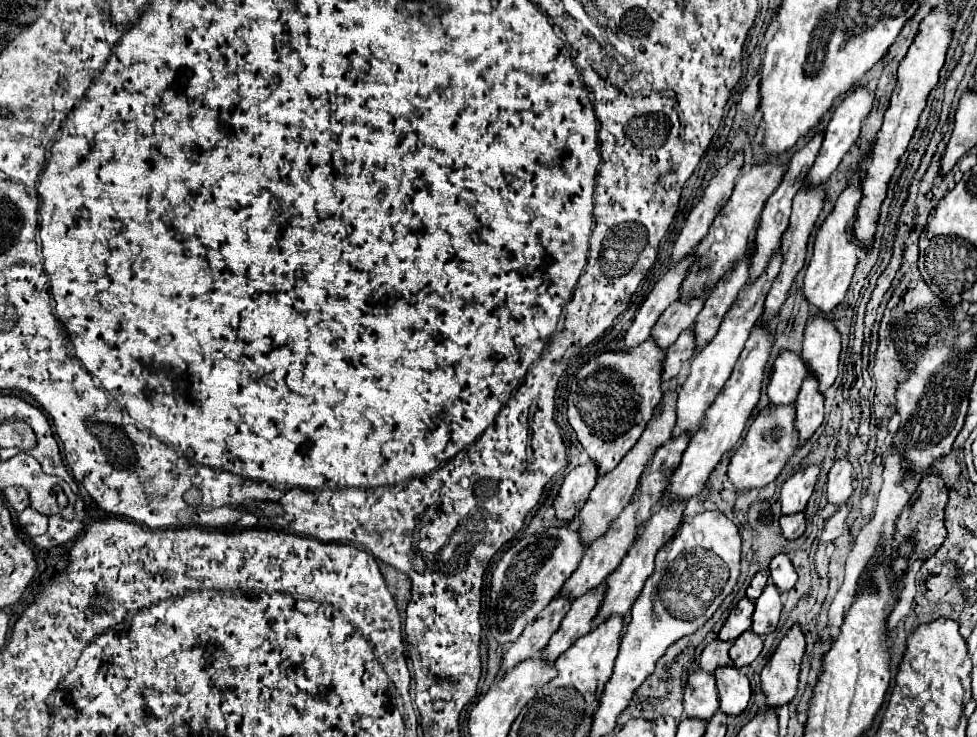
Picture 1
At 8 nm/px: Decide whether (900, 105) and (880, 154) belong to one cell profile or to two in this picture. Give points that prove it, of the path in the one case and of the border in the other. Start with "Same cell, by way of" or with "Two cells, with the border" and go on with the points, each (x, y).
Same cell, by way of (889, 130)

